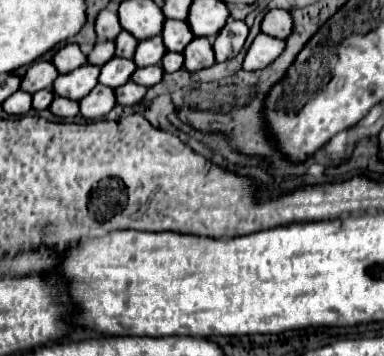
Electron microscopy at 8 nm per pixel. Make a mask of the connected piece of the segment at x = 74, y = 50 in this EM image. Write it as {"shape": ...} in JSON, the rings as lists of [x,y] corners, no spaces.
{"shape":[[[65,44],[53,56],[53,64],[59,70],[59,74],[67,74],[85,62],[87,62],[87,54],[83,54],[81,46],[77,46],[77,44]]]}

